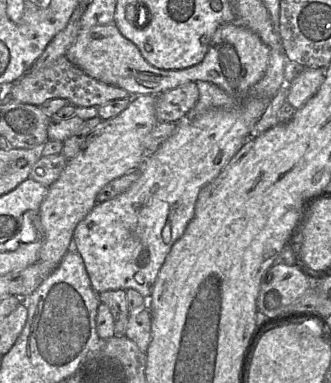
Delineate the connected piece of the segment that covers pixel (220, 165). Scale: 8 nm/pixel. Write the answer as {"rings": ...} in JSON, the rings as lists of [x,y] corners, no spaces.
{"rings":[[[246,97],[232,108],[211,108],[192,120],[183,117],[176,123],[173,134],[140,167],[141,175],[125,192],[115,198],[97,203],[78,223],[73,234],[73,249],[81,256],[91,286],[98,294],[108,290],[134,289],[147,299],[173,244],[184,234],[192,220],[201,189],[216,178],[230,159],[255,134],[255,125],[271,99]]]}

